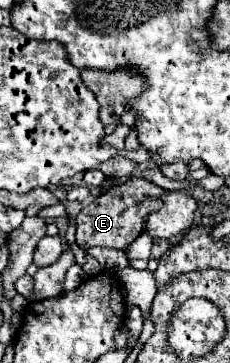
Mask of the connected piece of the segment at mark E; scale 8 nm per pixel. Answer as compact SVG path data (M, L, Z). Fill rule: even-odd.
M130 178L128 182L120 186L112 186L108 192L100 194L90 206L86 206L78 216L76 216L76 242L82 250L90 250L92 246L106 246L106 248L116 248L122 250L126 248L134 238L138 238L144 230L144 222L148 214L156 212L162 208L162 196L166 190L144 180L144 178Z

